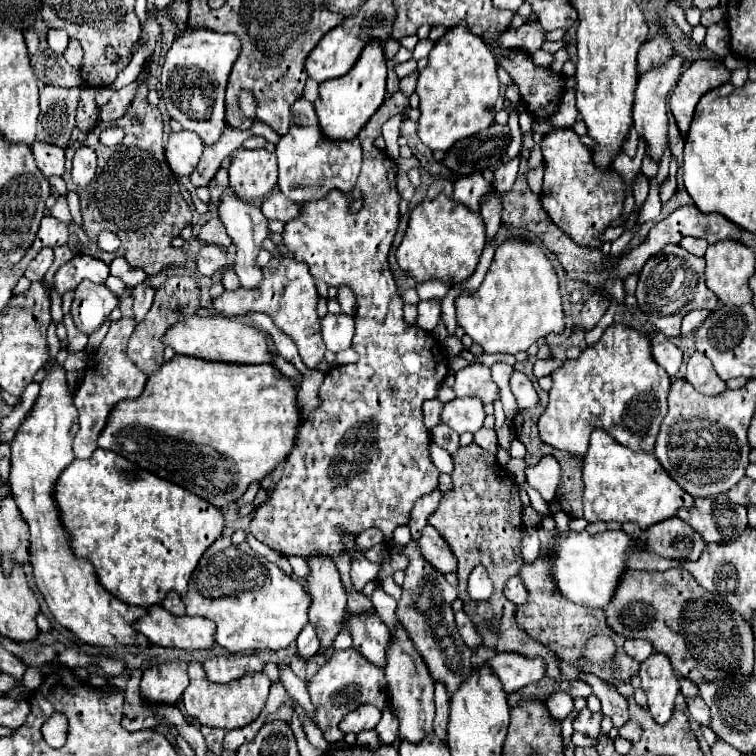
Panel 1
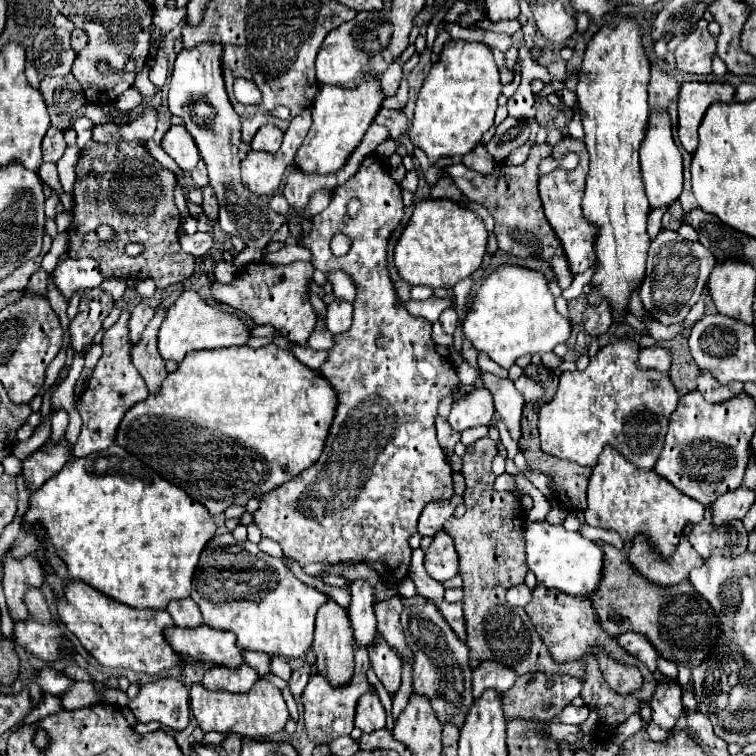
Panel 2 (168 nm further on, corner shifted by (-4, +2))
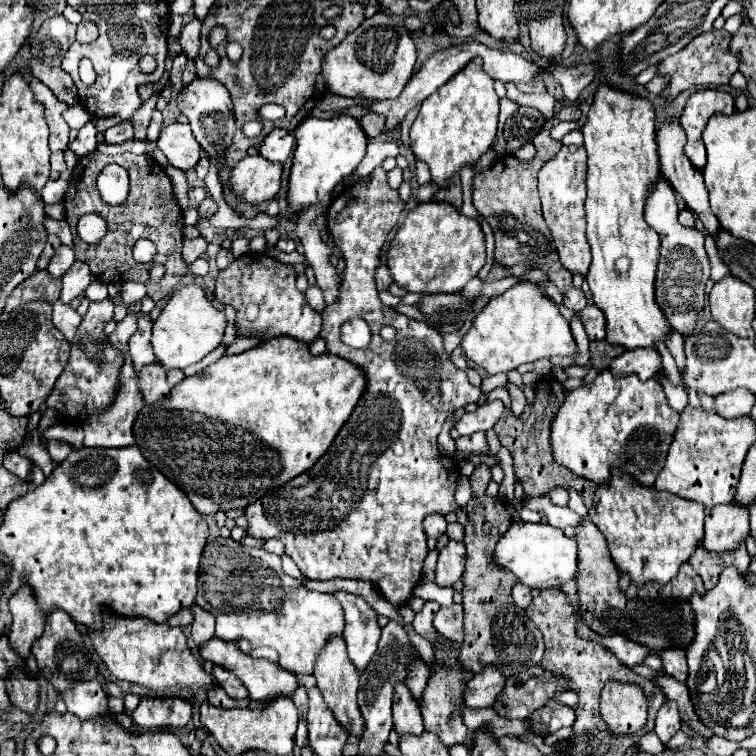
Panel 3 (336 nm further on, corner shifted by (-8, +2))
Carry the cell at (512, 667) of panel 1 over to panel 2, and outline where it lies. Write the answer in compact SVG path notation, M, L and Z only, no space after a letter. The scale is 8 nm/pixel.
M485 660L479 668L473 670L473 696L479 698L487 688L497 690L499 694L507 692L517 680L517 672L507 668L501 662Z

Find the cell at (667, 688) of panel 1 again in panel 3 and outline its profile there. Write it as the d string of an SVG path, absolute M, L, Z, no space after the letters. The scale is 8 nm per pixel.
M665 702L659 712L657 712L657 720L655 720L655 734L659 736L659 740L663 742L663 746L667 746L667 742L681 730L681 718L679 718L679 710L677 704Z

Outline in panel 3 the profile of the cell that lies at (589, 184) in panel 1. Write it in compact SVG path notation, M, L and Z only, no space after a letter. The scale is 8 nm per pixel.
M563 146L541 170L539 170L539 198L543 208L543 218L559 250L559 258L569 272L587 274L587 264L591 262L589 244L585 238L585 172L587 156L583 146Z

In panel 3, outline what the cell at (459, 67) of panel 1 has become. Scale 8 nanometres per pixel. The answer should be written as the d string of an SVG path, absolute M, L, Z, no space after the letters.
M471 60L459 76L453 76L439 92L433 92L419 110L411 126L411 150L431 170L431 180L439 188L447 188L449 180L463 168L475 164L485 154L497 132L499 96L493 90L493 80L479 68L479 60Z

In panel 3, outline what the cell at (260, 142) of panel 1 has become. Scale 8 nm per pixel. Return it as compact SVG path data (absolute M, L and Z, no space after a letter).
M275 128L271 134L265 136L263 144L259 146L259 154L269 160L269 162L285 162L293 150L293 134L291 132L283 132L279 128Z

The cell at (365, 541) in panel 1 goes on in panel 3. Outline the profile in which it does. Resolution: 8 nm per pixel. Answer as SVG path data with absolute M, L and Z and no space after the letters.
M415 660L409 668L409 678L407 678L407 688L409 692L413 694L413 698L417 702L421 702L421 694L425 690L425 684L427 684L427 678L429 678L429 668L427 664L421 660Z

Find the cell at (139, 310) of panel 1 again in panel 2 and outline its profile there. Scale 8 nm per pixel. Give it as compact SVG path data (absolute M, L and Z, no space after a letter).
M139 302L133 312L131 312L131 320L129 320L129 336L131 336L131 342L137 342L139 336L143 334L147 322L153 318L155 310L147 304L147 302Z

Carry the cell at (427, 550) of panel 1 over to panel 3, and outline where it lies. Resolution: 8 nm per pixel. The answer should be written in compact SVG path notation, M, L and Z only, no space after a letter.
M451 540L441 552L439 552L439 560L437 560L437 568L435 568L435 582L439 586L453 586L465 570L465 544Z

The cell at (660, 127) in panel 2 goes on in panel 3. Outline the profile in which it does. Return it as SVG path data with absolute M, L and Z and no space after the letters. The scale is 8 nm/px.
M659 178L645 206L645 220L661 238L661 258L655 280L655 296L671 326L681 336L689 336L697 326L697 314L705 306L705 282L709 280L709 258L703 248L705 236L697 228L681 226L677 214L679 208L675 202L675 192L667 184L667 180Z

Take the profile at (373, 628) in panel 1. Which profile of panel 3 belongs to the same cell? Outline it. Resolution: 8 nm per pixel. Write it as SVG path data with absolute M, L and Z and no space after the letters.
M395 684L395 704L393 704L393 730L399 736L423 734L423 718L419 704L413 700L405 684Z

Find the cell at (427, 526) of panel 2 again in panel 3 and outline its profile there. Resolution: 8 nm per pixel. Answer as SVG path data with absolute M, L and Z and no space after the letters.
M435 514L427 516L427 520L423 522L423 526L425 526L425 534L431 536L431 538L435 538L435 540L437 540L439 536L443 536L445 530L447 530L445 518L443 518L443 516L435 516Z

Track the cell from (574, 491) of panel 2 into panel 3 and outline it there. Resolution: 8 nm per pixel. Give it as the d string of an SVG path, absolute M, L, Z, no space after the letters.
M543 376L541 382L535 386L537 398L535 404L527 406L521 418L515 418L509 410L503 412L501 420L495 424L495 432L499 442L503 442L503 446L511 452L513 456L513 472L515 478L523 484L523 492L525 496L533 498L533 496L545 496L549 494L553 488L563 486L563 488L575 488L583 498L585 498L585 506L591 508L593 506L593 494L595 494L595 484L589 480L583 480L579 476L575 476L571 470L559 466L553 460L551 454L551 444L549 444L549 426L551 420L557 414L557 408L563 404L565 400L565 390L563 384L555 380L555 376Z

